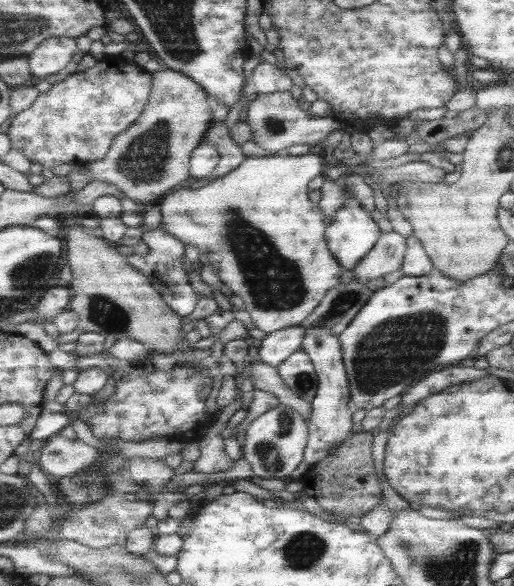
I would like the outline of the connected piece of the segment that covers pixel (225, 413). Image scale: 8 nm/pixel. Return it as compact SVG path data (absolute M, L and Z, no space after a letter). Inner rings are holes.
M237 388L236 399L222 410L222 414L218 416L218 421L207 431L206 435L202 438L203 444L202 457L194 466L194 472L214 474L218 472L226 472L230 470L236 460L232 460L226 452L226 439L222 438L220 431L226 428L228 420L240 412L244 408L242 396L244 392Z

